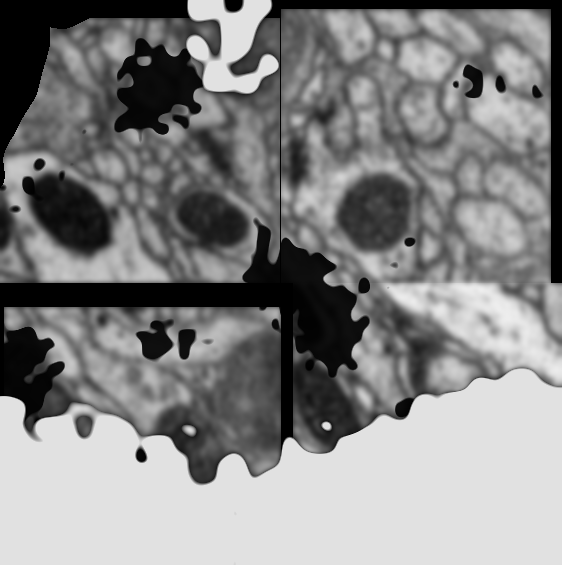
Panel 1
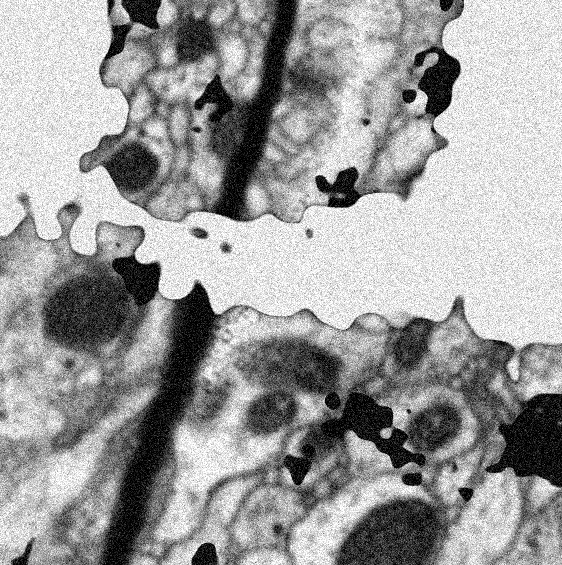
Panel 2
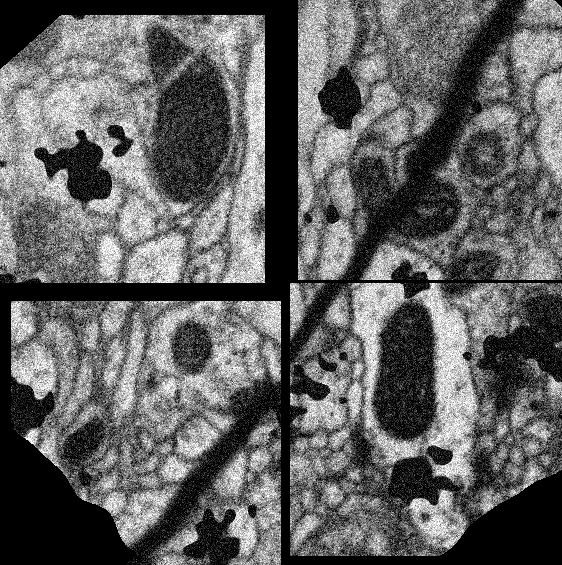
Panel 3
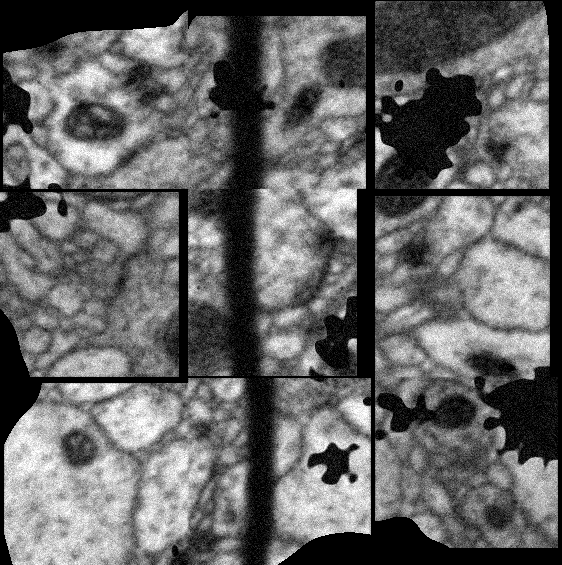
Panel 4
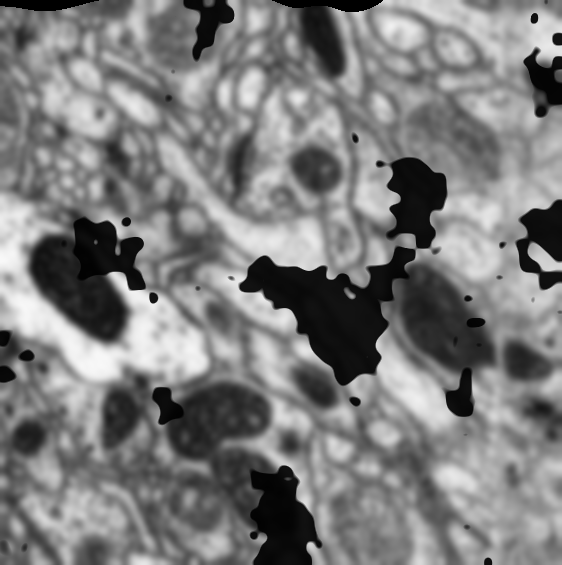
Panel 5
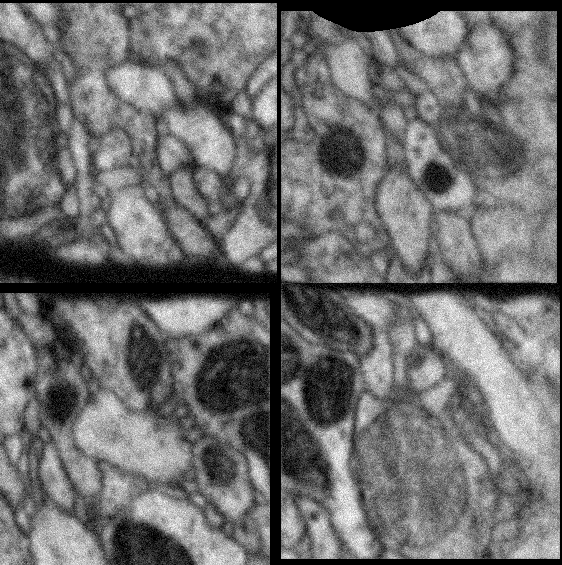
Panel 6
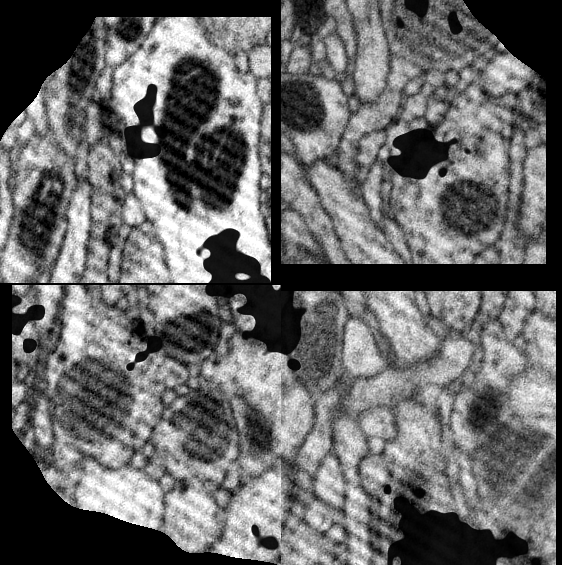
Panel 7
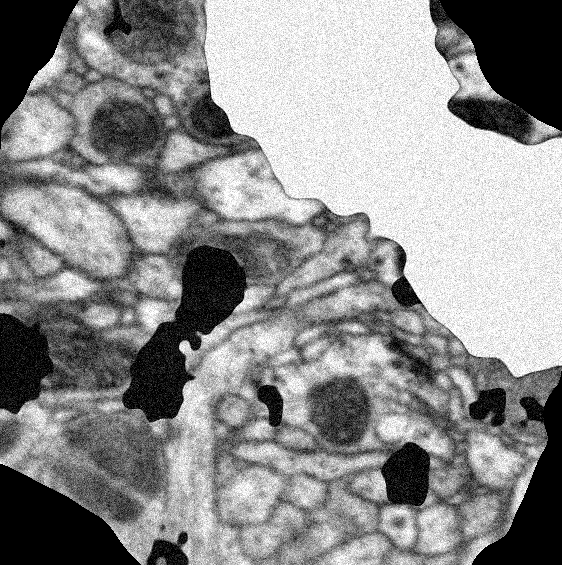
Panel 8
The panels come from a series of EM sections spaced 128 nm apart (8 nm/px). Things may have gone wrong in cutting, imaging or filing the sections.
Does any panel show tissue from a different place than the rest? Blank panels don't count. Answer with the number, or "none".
4

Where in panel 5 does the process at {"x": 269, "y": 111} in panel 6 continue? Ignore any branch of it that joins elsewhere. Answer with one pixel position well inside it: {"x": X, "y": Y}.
{"x": 253, "y": 81}

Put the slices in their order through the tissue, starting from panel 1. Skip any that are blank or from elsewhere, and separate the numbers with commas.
1, 8, 7, 5, 3, 6, 2

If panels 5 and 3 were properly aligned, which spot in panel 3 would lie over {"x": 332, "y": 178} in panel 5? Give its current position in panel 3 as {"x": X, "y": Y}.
{"x": 191, "y": 321}

